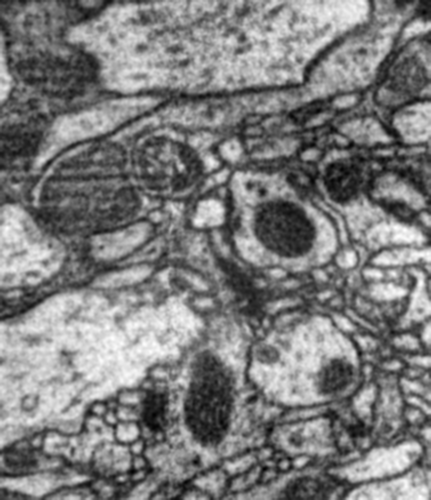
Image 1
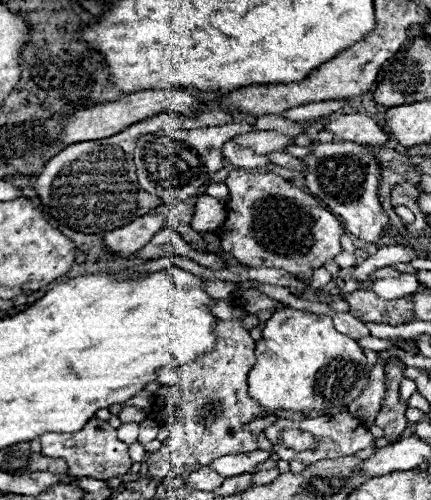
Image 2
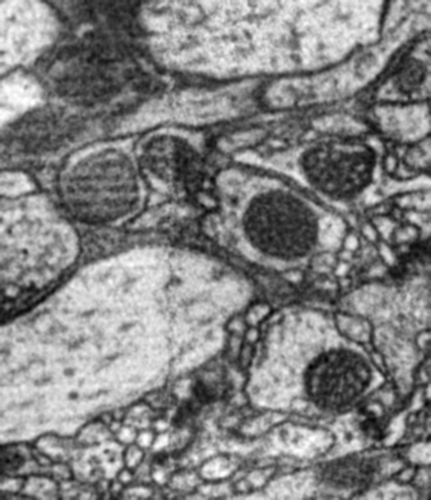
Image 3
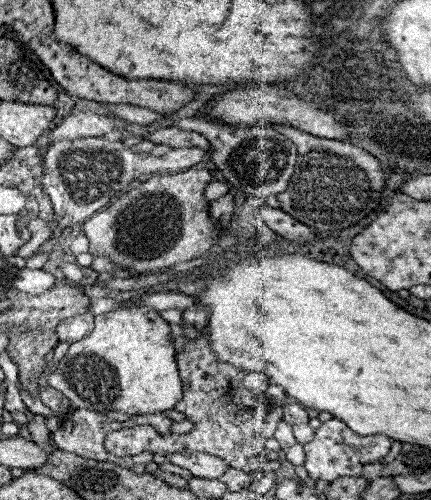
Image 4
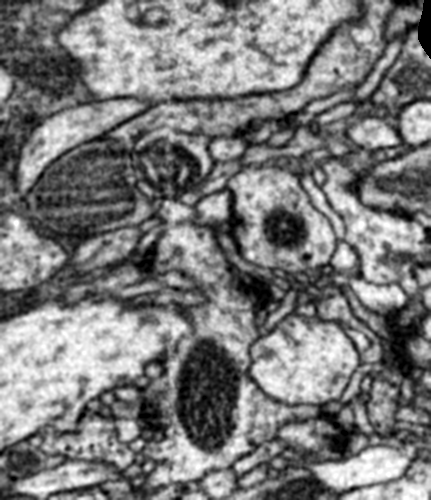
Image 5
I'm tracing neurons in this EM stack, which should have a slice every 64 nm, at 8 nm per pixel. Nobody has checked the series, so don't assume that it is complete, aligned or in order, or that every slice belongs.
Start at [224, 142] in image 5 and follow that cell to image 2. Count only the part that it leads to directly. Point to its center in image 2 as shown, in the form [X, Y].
[238, 156]

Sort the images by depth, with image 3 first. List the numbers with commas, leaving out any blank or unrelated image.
3, 4, 2, 1, 5

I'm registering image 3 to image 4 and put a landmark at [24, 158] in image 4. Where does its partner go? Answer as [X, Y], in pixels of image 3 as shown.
[406, 158]

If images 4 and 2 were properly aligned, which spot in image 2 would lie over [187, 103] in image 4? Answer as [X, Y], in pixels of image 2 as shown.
[243, 103]

